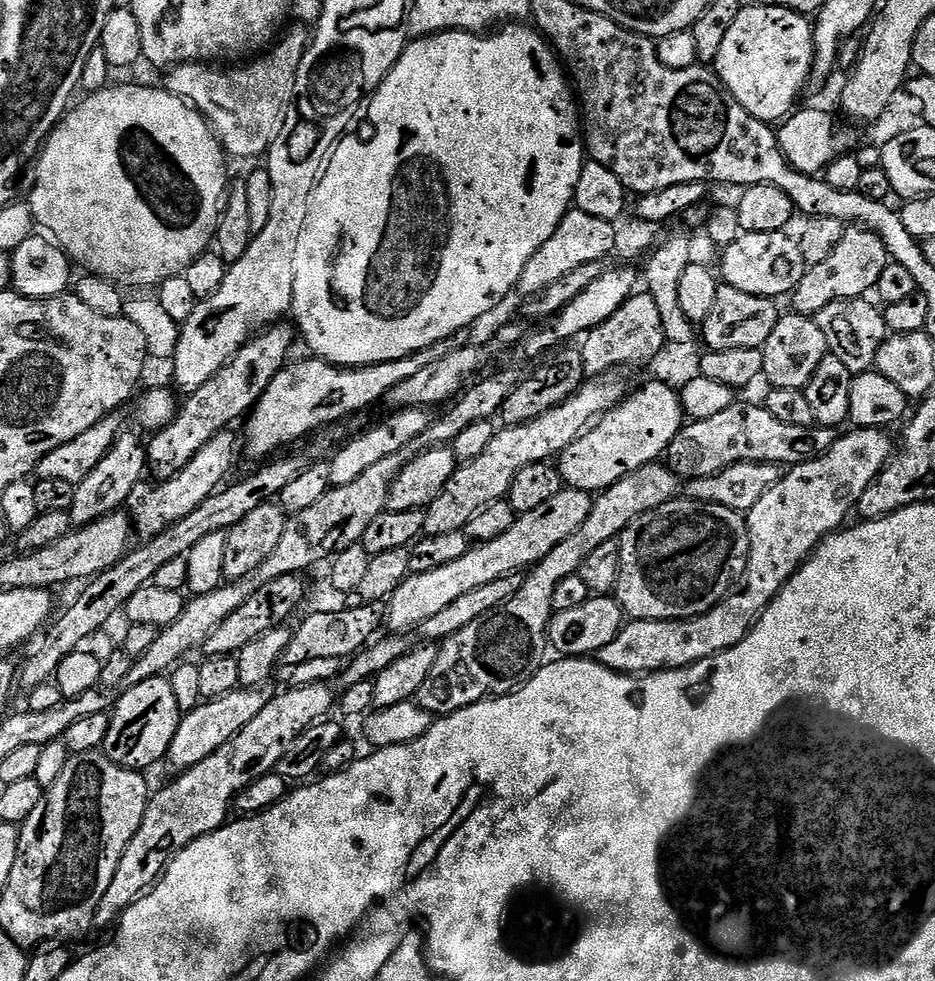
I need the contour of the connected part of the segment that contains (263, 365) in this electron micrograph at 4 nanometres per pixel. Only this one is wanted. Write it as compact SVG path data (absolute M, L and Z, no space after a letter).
M280 322L263 329L244 344L236 357L222 366L222 370L218 370L218 374L214 374L206 386L187 393L185 400L188 401L179 405L176 417L155 433L151 437L152 441L147 441L147 471L153 481L169 480L174 478L174 474L186 470L194 454L198 454L198 450L202 450L202 446L206 446L214 434L225 431L235 420L243 421L251 413L262 394L266 394L266 386L270 386L270 382L274 382L276 375L289 363L288 355L294 341L294 332L286 325Z

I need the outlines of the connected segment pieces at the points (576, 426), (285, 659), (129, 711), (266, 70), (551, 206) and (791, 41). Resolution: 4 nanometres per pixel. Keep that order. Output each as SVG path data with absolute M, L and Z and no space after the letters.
M596 378L581 384L569 400L562 402L557 408L551 408L528 424L501 427L494 442L490 442L490 446L486 446L486 450L478 454L478 458L457 467L450 482L446 482L446 490L442 490L442 494L438 494L438 498L434 498L432 505L426 509L424 536L450 534L467 529L470 518L474 518L478 510L490 506L490 502L507 497L514 478L523 468L559 457L595 421L604 413L611 412L624 399L626 389L612 379L616 378Z
M383 603L347 607L341 613L334 614L310 612L306 616L300 625L295 625L290 646L280 659L285 669L288 667L288 670L295 670L302 662L315 662L317 658L334 658L338 661L351 658L369 647L377 635L375 632L380 627L383 629L386 624L386 608Z
M157 678L138 682L138 686L124 688L119 693L110 713L110 730L106 734L102 749L104 755L110 758L110 762L114 762L123 768L145 770L144 768L152 768L159 760L161 763L167 757L170 742L174 742L174 734L180 725L182 707L180 708L180 700L176 697L175 690L166 681L167 679Z
M300 28L286 32L251 62L239 66L213 66L208 62L177 64L167 73L167 91L187 100L212 125L216 139L229 157L237 156L240 160L263 157L278 134L282 134L282 126L292 107L298 66L310 39L309 33Z
M512 22L512 23L509 23L509 24L508 24L508 25L507 25L507 26L504 26L504 27L501 27L501 28L500 28L500 29L499 29L499 30L496 30L496 31L500 31L500 30L501 30L501 32L496 32L496 31L493 31L493 32L492 32L492 33L491 33L491 34L477 34L477 33L474 33L474 32L458 32L458 31L454 31L454 32L437 32L437 33L435 33L435 34L433 34L433 35L431 35L431 36L421 36L421 37L419 37L419 38L416 38L416 39L413 39L413 40L412 40L412 41L411 41L411 43L409 43L409 45L408 45L408 47L407 47L407 48L405 48L405 49L404 49L404 53L402 53L402 54L401 54L401 56L400 56L400 57L399 57L399 58L398 58L398 62L397 62L397 63L396 63L396 64L395 64L395 66L393 66L393 68L392 68L392 69L391 69L391 70L390 70L390 74L389 74L389 75L388 75L388 76L387 76L387 78L385 78L385 80L383 80L383 81L382 81L382 83L380 83L380 86L379 86L379 88L377 88L377 89L376 89L376 91L375 91L375 92L373 92L373 93L372 93L372 95L371 95L371 97L370 97L370 99L369 99L369 100L368 100L368 101L367 101L367 104L366 104L366 112L367 112L367 108L368 108L368 120L369 120L369 122L370 122L370 123L372 123L372 128L373 128L373 132L372 132L372 137L370 137L370 138L369 138L369 140L359 140L359 138L358 138L358 137L356 137L356 136L352 136L352 135L353 135L353 134L348 134L348 135L345 135L345 136L344 136L344 137L343 137L343 139L341 139L341 141L340 141L340 143L339 143L339 144L337 144L337 145L336 145L336 147L335 147L335 148L333 148L333 149L332 149L332 155L331 155L331 156L329 156L329 157L328 157L328 159L327 159L327 161L326 161L326 163L325 163L325 166L324 166L324 170L323 170L323 172L321 172L321 173L320 173L320 179L319 179L319 180L317 180L317 182L316 182L316 188L315 188L315 190L314 190L314 191L312 191L312 197L311 197L311 198L310 198L310 206L309 206L309 207L308 207L308 217L307 217L307 218L306 218L306 226L305 226L305 227L304 227L304 229L303 229L303 230L302 230L302 238L298 238L298 254L294 254L294 298L293 298L293 299L292 299L292 310L291 310L291 313L290 313L290 316L291 316L291 319L293 319L293 318L294 318L294 319L296 319L296 324L297 324L297 325L296 325L296 324L295 324L295 327L296 327L296 328L297 328L297 329L298 329L298 332L299 332L299 328L298 328L298 327L300 327L300 332L299 332L299 335L300 335L300 336L301 336L301 337L302 337L302 339L304 339L304 341L305 341L305 342L306 342L306 343L308 343L308 344L309 344L309 346L310 346L310 350L311 350L311 351L312 351L312 354L313 354L313 357L316 357L316 358L319 358L319 359L321 359L321 360L325 360L325 362L326 362L326 363L328 363L328 364L334 364L334 365L337 365L337 366L339 366L339 367L341 367L341 368L365 368L365 367L366 367L366 366L370 366L370 365L371 365L371 364L381 364L381 363L382 363L382 362L394 362L394 361L395 361L395 360L397 360L397 359L398 359L398 358L406 358L406 357L407 357L407 356L412 356L412 355L414 355L414 354L415 354L415 352L425 352L425 350L426 350L426 349L428 349L428 348L433 348L433 347L434 347L434 345L436 345L436 344L443 344L443 343L445 343L445 341L447 341L447 340L448 340L448 339L449 339L449 338L452 338L452 337L448 337L448 336L452 336L452 335L454 335L454 334L455 334L455 332L460 332L460 331L462 331L462 330L463 330L463 328L468 328L468 327L470 327L470 326L471 326L471 324L472 324L472 323L474 323L474 322L475 322L475 320L480 320L480 319L482 319L482 318L483 318L483 316L484 316L484 315L486 315L486 314L487 314L487 312L492 312L492 311L494 311L494 310L495 310L495 308L496 308L496 307L498 307L498 306L499 306L499 304L500 304L500 303L502 303L502 302L503 302L503 300L504 300L504 299L506 299L506 298L507 298L507 296L508 296L508 295L510 295L510 294L511 294L511 292L513 292L513 293L515 293L515 292L516 292L516 291L517 291L517 288L518 288L518 285L519 285L519 283L520 283L520 279L521 279L521 278L522 278L522 270L526 270L526 262L530 262L530 258L534 258L534 254L538 254L538 246L542 246L542 242L546 242L546 238L550 238L550 234L554 234L554 230L558 230L558 226L559 226L559 225L560 225L560 223L561 223L561 222L562 222L562 218L563 218L563 217L564 217L564 215L565 215L565 214L566 214L566 213L568 213L568 211L570 211L570 209L571 209L571 208L572 208L572 207L573 207L573 204L574 204L574 197L575 197L575 195L576 195L576 187L577 187L577 186L578 186L578 174L582 174L582 166L583 166L583 165L584 165L584 164L585 164L585 163L586 163L586 145L585 145L585 142L584 142L584 133L583 133L583 131L582 131L582 112L581 112L581 109L580 109L580 108L579 108L579 107L578 107L578 100L577 100L577 97L576 97L576 96L575 96L575 95L574 95L574 88L573 88L573 85L572 85L572 84L571 84L571 83L570 83L570 80L569 80L569 77L568 77L568 76L567 76L567 75L566 75L566 69L565 69L565 67L564 67L564 65L563 65L563 63L562 63L562 61L561 61L561 59L560 59L560 57L559 57L559 56L557 56L557 55L556 55L556 53L555 53L555 51L554 51L554 49L553 49L553 47L552 47L552 45L551 45L551 43L549 43L549 41L547 41L547 40L545 40L545 39L544 39L544 37L543 37L543 36L541 36L541 35L540 35L540 33L539 33L539 31L537 31L537 29L536 29L536 28L535 28L535 27L532 27L532 26L529 26L529 28L524 28L524 27L528 27L528 26L525 26L525 25L524 25L524 24L523 24L523 23L520 23L520 22Z
M758 2L749 3L734 18L726 38L718 50L714 71L719 83L742 105L751 116L764 124L775 125L792 115L797 107L796 99L809 83L812 74L812 60L816 57L816 44L812 41L814 24L805 13L786 10L778 6L762 6Z

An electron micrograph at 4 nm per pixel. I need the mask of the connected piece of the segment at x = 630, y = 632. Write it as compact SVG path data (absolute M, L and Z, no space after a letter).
M879 428L852 430L849 436L841 435L837 438L834 446L822 458L789 467L781 475L780 481L770 490L766 490L766 494L762 494L762 498L758 498L758 502L754 502L754 506L746 513L752 549L748 555L748 571L743 587L729 594L721 604L715 604L706 614L692 616L689 620L632 620L625 623L618 638L614 638L614 642L610 642L610 646L606 646L598 654L599 663L610 670L625 674L669 672L688 668L691 664L738 646L738 642L747 638L749 630L760 615L772 605L773 598L780 595L784 583L801 568L817 546L832 533L845 527L844 519L853 515L856 503L862 498L866 486L874 482L874 478L894 455L892 440L888 435L887 431Z

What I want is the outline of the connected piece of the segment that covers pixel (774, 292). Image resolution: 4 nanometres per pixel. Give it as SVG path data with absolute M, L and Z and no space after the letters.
M787 231L744 232L738 242L723 249L721 256L724 257L720 260L720 268L718 267L723 283L738 290L746 290L746 294L769 298L787 297L795 292L802 282L806 265L799 239L795 235L788 235Z

